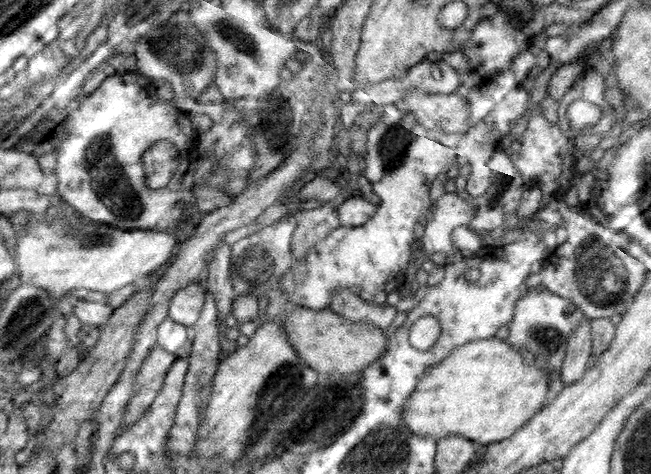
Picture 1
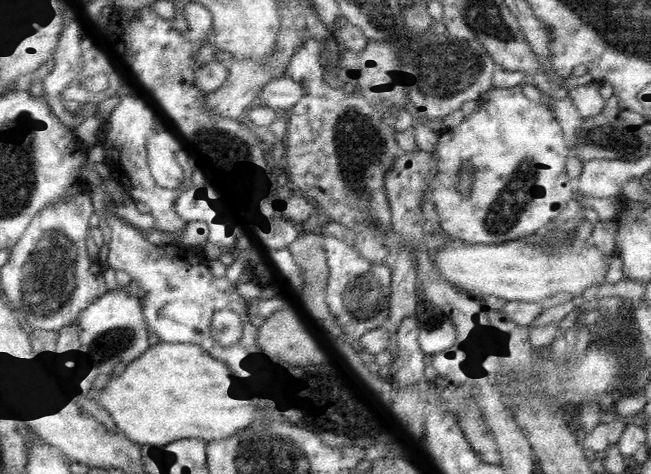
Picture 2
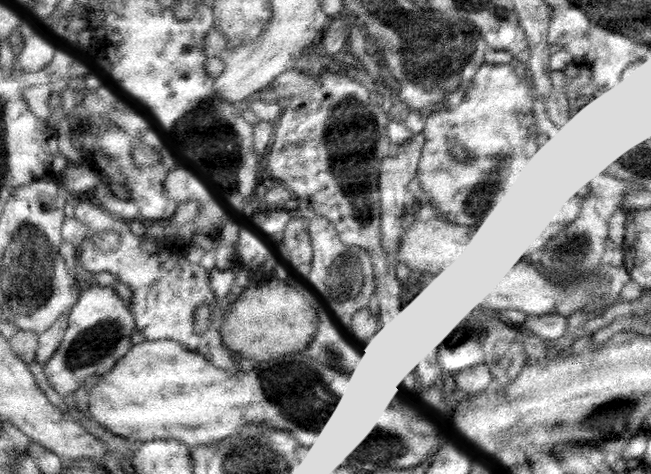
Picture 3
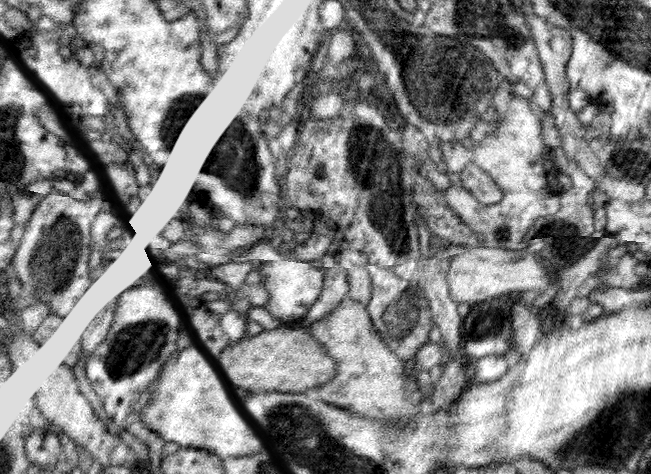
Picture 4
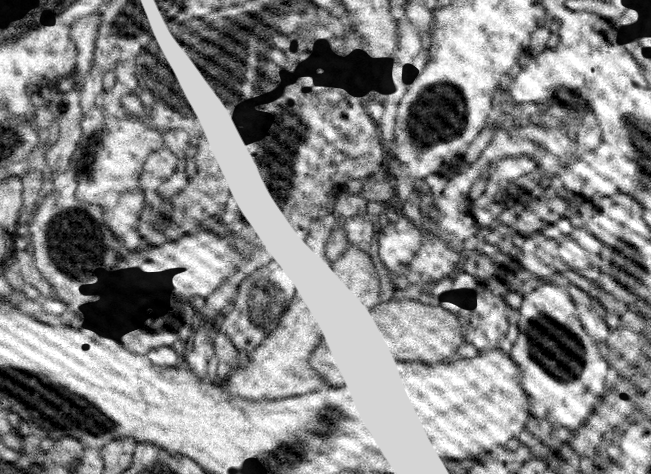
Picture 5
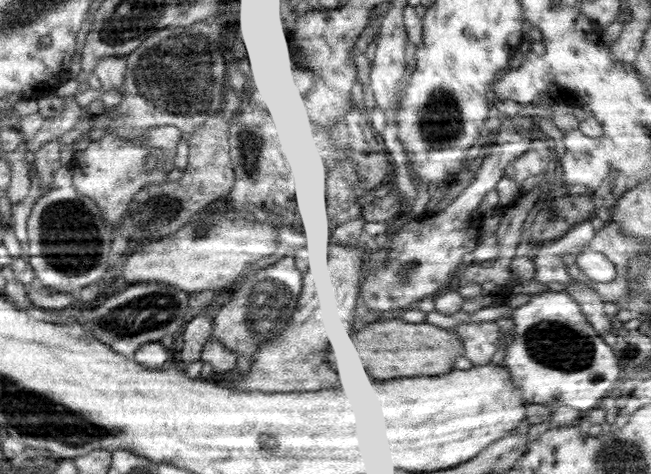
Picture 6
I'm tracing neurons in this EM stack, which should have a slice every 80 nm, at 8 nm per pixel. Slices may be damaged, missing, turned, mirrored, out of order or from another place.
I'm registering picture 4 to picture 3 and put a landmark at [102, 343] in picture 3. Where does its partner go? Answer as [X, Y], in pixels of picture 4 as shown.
[141, 346]

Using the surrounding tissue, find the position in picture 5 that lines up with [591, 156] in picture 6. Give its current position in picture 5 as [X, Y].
[579, 161]

